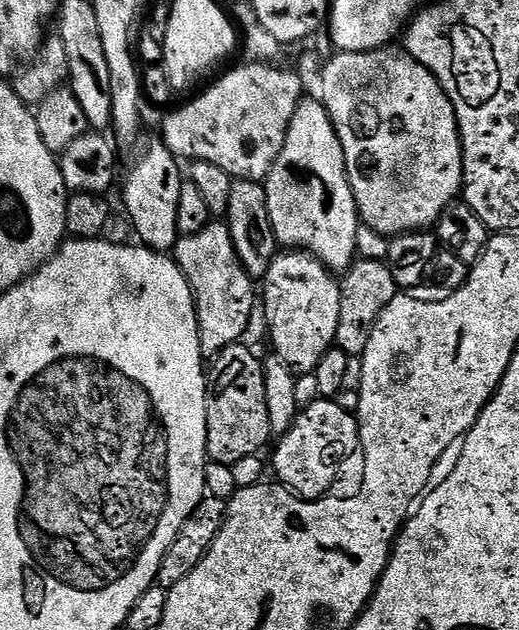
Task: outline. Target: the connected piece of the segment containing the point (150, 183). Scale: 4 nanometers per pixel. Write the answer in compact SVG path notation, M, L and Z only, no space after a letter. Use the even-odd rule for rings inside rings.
M154 141L150 145L149 151L141 155L141 160L130 169L124 172L123 183L125 179L125 188L121 191L121 199L125 202L125 211L129 214L129 223L133 226L133 231L138 235L140 242L153 251L169 253L176 248L178 241L177 234L177 214L179 206L179 189L183 182L183 167L177 156L170 153L165 144L160 141Z

